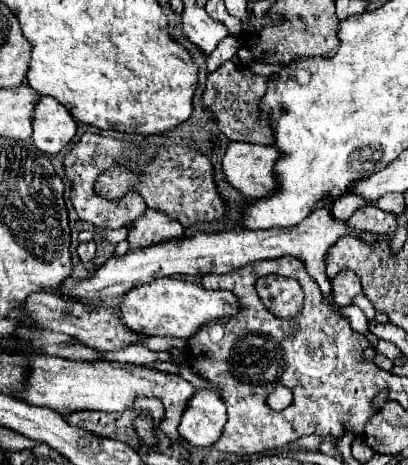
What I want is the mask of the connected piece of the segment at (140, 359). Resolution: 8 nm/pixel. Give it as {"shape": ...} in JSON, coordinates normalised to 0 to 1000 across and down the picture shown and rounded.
{"shape":[[[319,742],[294,753],[294,781],[368,785],[385,774],[422,778],[412,755],[375,757],[346,742]]]}

